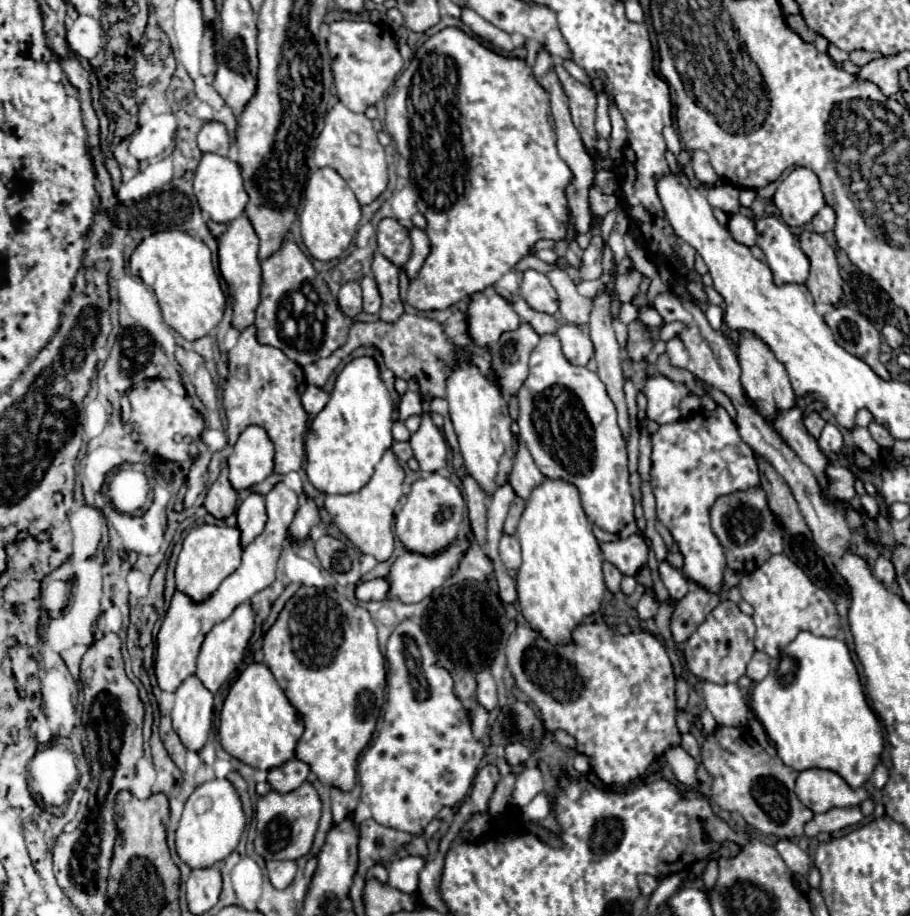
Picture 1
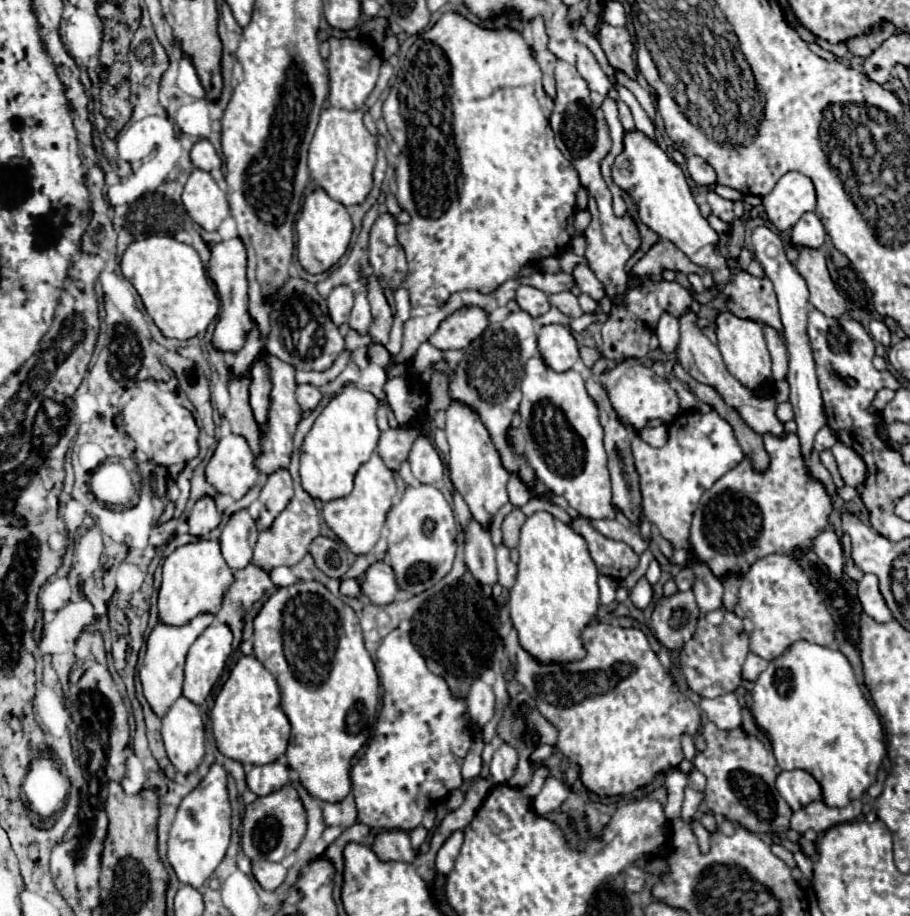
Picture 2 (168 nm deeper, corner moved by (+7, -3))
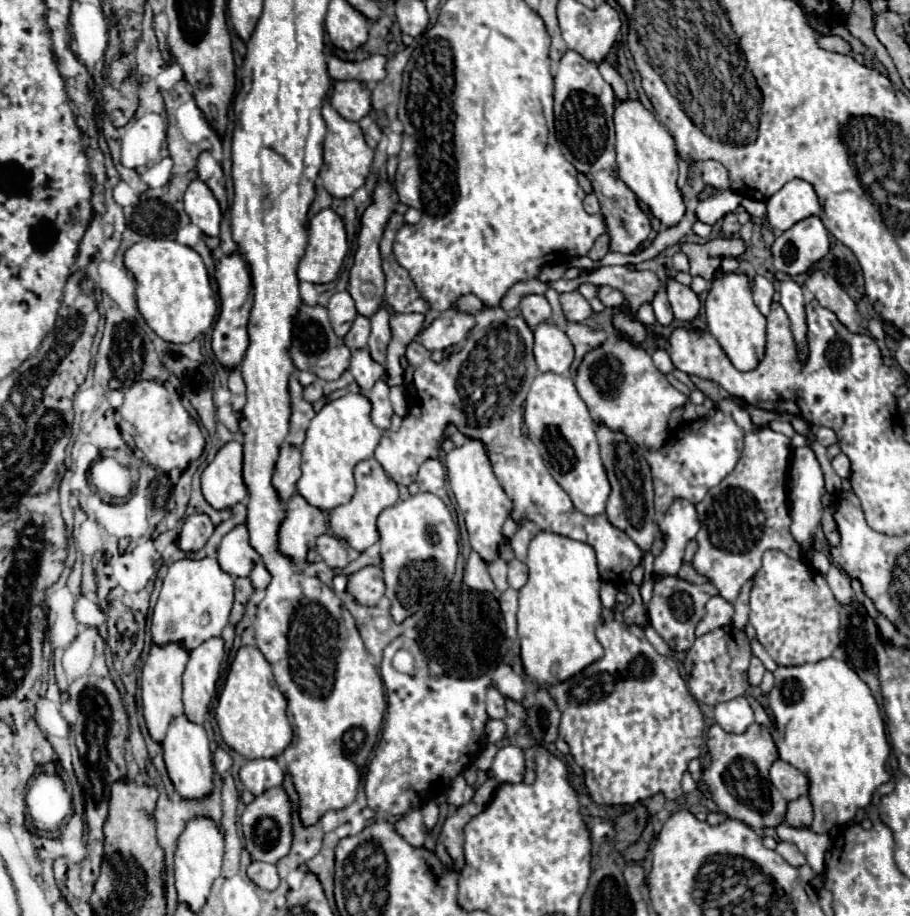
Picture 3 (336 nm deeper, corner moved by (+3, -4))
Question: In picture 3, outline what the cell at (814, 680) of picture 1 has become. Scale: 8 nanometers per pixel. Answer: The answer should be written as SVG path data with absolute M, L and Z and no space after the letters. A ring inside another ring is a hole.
M833 657L795 667L777 667L773 677L775 687L767 699L775 721L775 743L779 757L809 777L809 799L815 809L815 821L811 829L818 834L827 833L833 825L853 819L857 809L871 803L873 791L889 781L889 775L885 773L885 761L891 749L879 705L861 677L845 661L837 661Z

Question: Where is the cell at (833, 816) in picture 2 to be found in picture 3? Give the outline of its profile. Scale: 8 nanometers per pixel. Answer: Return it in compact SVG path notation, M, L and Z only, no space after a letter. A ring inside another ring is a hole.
M801 797L789 803L787 807L787 817L785 821L791 827L811 827L813 823L813 805L809 801L809 797Z

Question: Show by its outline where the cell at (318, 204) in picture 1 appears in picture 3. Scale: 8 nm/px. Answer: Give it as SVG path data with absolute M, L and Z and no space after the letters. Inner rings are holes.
M329 207L321 209L311 221L309 221L309 241L307 241L307 251L299 263L299 279L309 281L309 283L329 283L337 277L343 259L349 251L347 245L347 233L345 233L345 223L343 219Z

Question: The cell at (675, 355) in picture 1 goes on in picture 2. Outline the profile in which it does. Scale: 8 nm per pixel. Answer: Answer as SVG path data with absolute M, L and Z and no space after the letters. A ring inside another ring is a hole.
M663 312L659 322L657 322L657 328L655 328L655 334L661 342L661 350L663 352L673 352L677 348L677 342L679 342L679 326L677 326L677 318L669 312Z

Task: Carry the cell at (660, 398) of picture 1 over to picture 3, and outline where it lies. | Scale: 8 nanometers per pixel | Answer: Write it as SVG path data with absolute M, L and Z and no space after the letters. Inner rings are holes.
M619 339L617 343L607 341L587 353L577 371L575 385L595 423L601 421L613 431L623 431L637 445L651 449L659 449L665 443L671 411L687 401L687 397L679 393L653 365L651 355L627 339Z

